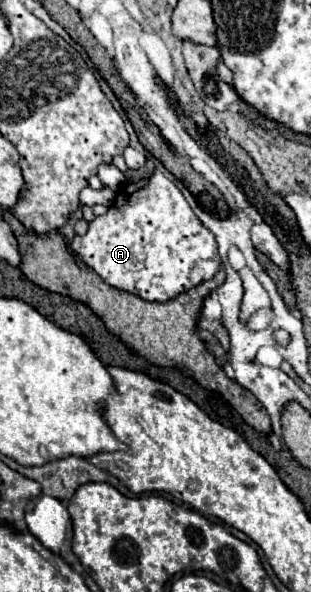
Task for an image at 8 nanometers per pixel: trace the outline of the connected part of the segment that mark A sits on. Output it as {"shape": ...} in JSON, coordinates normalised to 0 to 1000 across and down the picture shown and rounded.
{"shape":[[[502,287],[489,297],[444,307],[418,307],[392,321],[399,324],[373,328],[354,355],[289,375],[277,399],[244,399],[232,405],[232,422],[277,449],[289,449],[341,480],[437,497],[476,510],[540,510],[572,497],[637,483],[643,476],[688,470],[707,453],[688,395],[656,385],[656,378],[617,358],[598,334],[553,304],[540,304],[521,291]]]}

